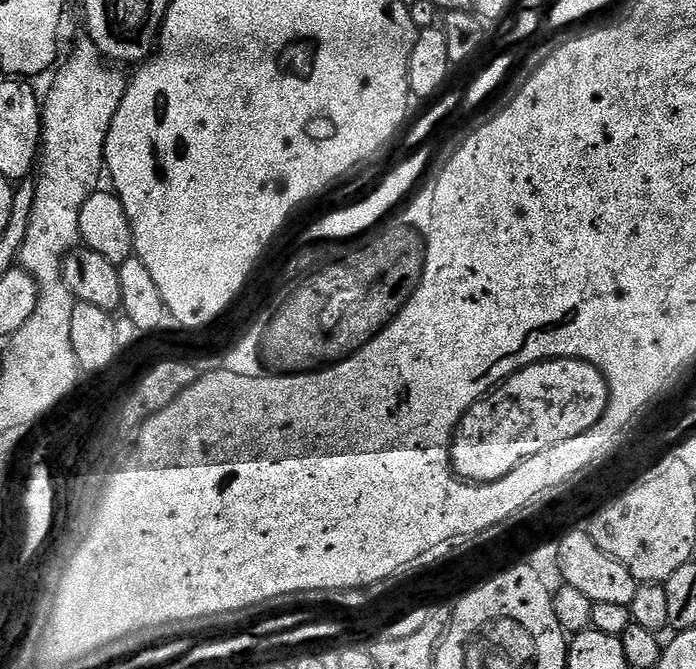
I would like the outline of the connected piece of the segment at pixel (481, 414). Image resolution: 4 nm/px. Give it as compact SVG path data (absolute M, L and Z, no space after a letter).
M540 360L510 374L466 410L452 436L452 469L461 480L473 484L501 480L510 474L510 470L534 458L534 454L557 448L562 442L570 442L570 438L585 436L607 409L608 383L594 365L584 360Z

